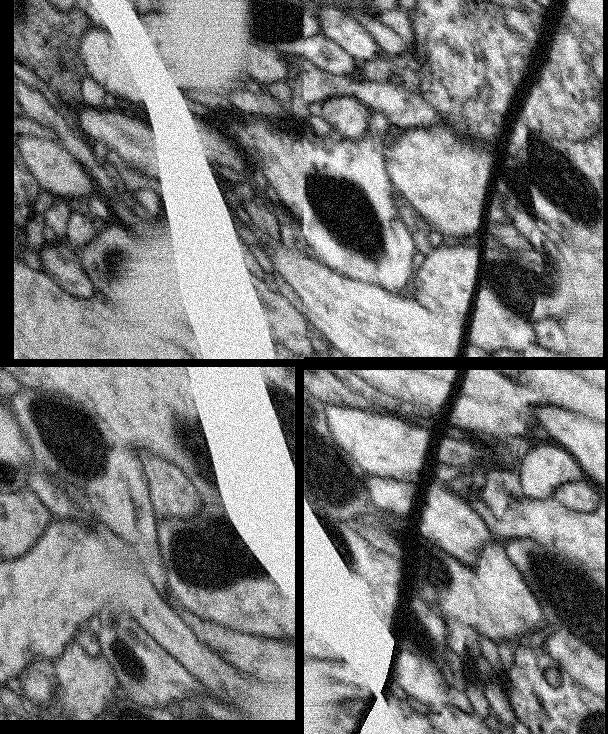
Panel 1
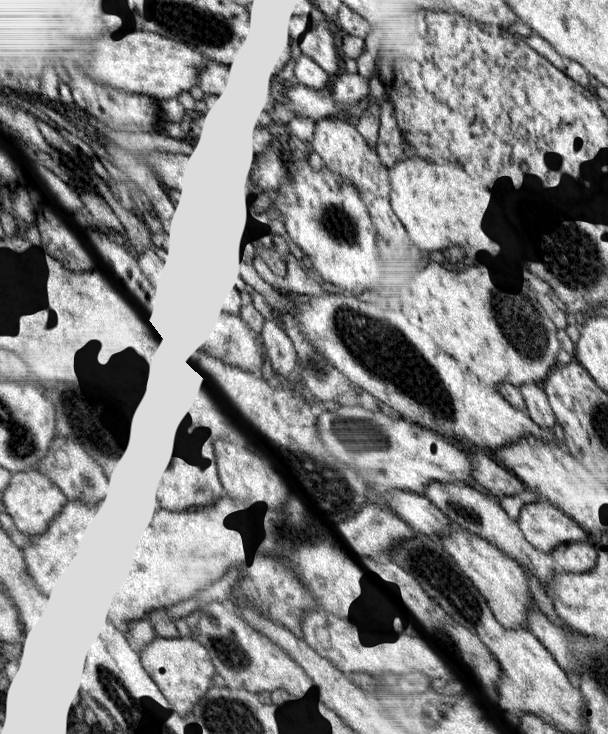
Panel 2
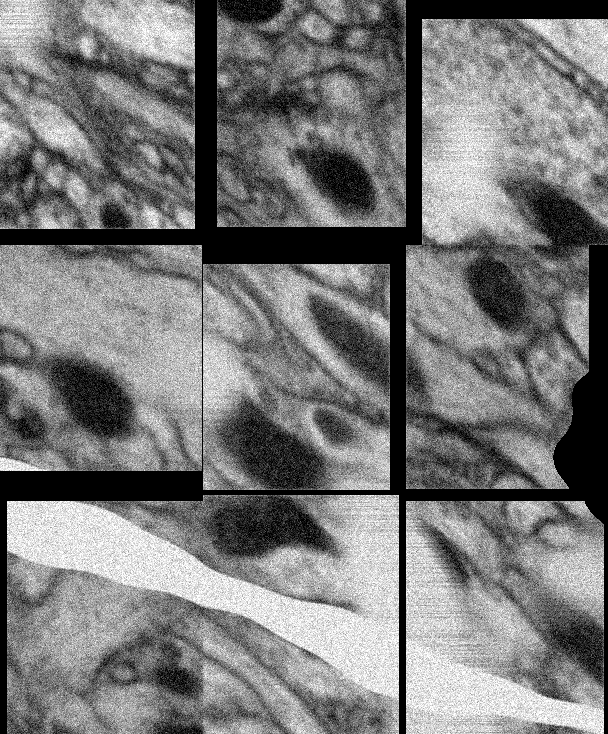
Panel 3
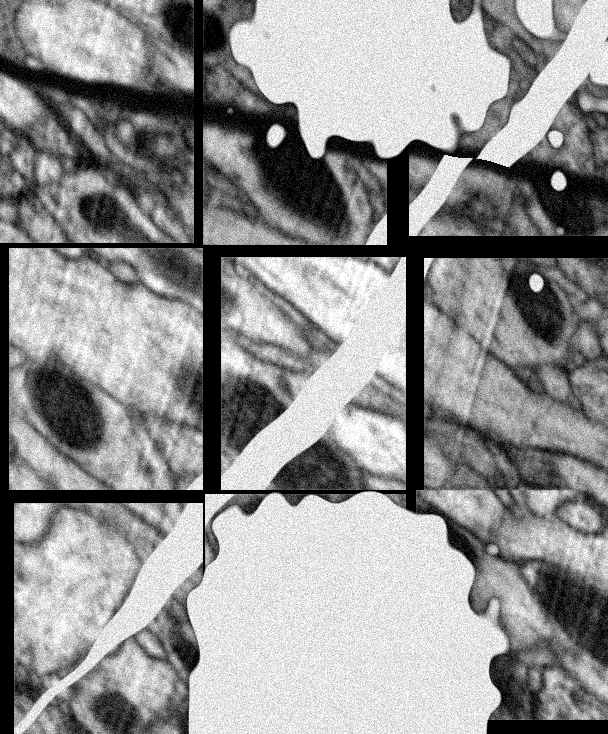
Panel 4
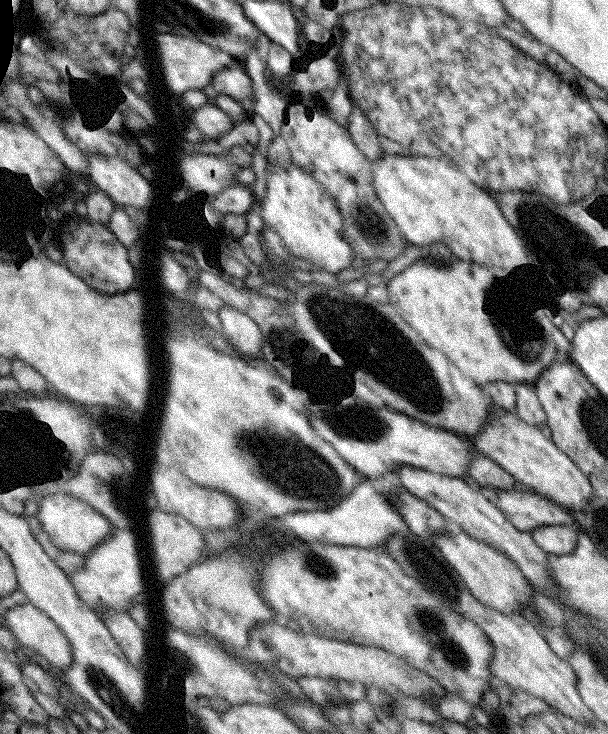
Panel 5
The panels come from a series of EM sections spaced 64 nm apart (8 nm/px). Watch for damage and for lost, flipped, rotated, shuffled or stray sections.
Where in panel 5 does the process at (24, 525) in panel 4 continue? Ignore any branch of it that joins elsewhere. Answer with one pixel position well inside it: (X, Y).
(75, 528)

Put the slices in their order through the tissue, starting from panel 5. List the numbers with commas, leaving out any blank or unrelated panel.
5, 2, 3, 1, 4

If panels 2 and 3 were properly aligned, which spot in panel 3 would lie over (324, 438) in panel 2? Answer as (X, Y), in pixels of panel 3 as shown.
(310, 428)

